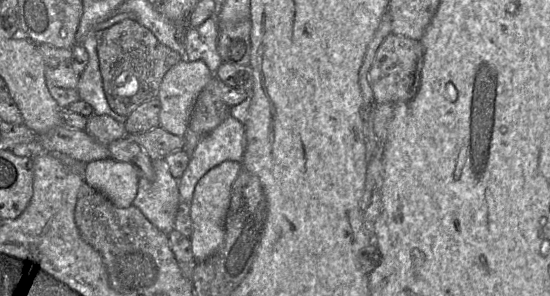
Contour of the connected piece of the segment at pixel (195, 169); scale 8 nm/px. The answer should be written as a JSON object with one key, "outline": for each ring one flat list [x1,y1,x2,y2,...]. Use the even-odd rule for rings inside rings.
{"outline":[[232,116,203,136,190,155,188,166,178,181,182,202,190,204,195,186,210,169,224,161,241,162,245,145,244,124]]}

